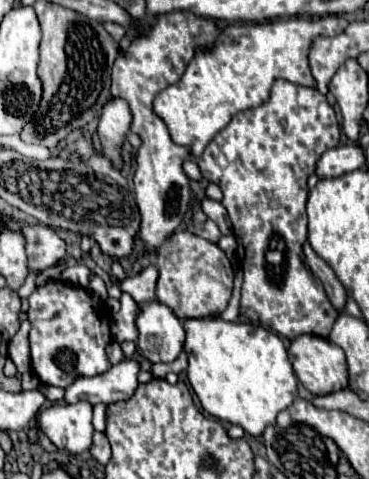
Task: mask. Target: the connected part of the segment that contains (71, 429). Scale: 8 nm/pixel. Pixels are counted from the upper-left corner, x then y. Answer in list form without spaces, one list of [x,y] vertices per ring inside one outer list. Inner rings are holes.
[[[88,402],[54,404],[38,414],[38,428],[60,450],[80,454],[92,444],[92,406]]]

